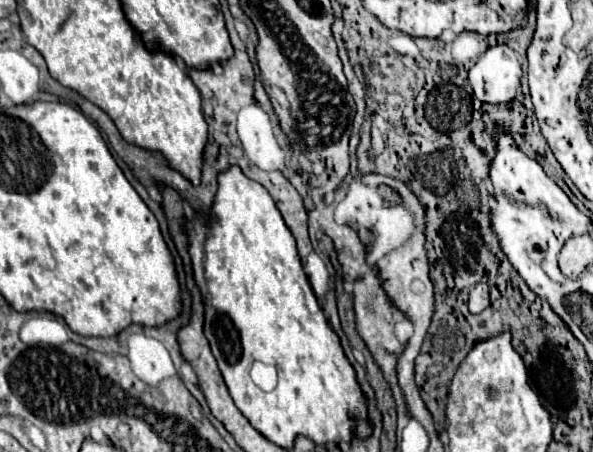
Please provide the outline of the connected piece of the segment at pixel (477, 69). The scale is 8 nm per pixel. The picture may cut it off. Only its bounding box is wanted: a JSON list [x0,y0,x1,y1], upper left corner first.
[469,44,521,104]

